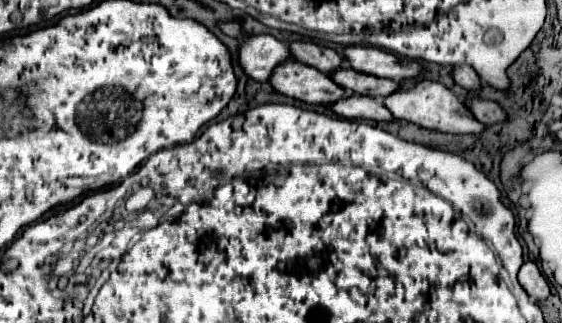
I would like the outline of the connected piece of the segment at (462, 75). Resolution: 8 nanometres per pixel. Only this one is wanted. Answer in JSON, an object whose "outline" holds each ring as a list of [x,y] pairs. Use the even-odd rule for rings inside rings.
{"outline":[[[458,65],[458,67],[454,67],[452,79],[458,85],[466,87],[466,89],[478,89],[480,87],[480,77],[476,75],[476,71],[470,65]]]}

